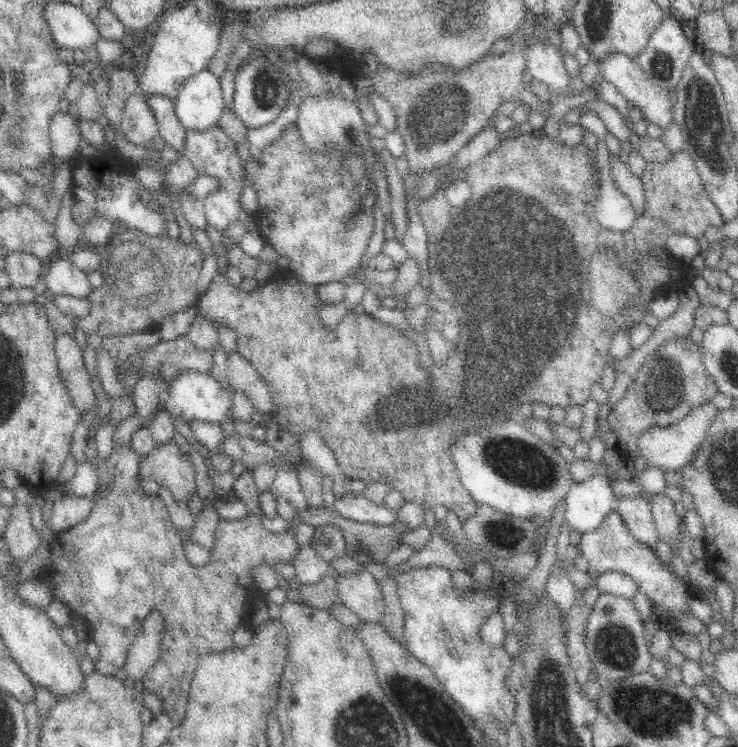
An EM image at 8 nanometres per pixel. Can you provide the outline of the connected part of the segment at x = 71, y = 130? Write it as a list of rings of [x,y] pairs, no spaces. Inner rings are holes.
[[[58,111],[50,117],[48,140],[52,156],[69,162],[70,156],[79,146],[80,130],[76,126],[74,117],[68,111]]]

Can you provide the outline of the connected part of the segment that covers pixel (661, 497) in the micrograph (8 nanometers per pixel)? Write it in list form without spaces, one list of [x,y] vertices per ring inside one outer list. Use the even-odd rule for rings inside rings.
[[[663,492],[649,496],[649,504],[655,532],[661,541],[668,542],[677,533],[675,506]]]

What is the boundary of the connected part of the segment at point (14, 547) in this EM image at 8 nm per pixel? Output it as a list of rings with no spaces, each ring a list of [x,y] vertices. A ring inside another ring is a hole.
[[[17,503],[13,508],[12,524],[4,534],[9,552],[18,559],[27,559],[39,546],[39,534],[36,531],[26,503]]]

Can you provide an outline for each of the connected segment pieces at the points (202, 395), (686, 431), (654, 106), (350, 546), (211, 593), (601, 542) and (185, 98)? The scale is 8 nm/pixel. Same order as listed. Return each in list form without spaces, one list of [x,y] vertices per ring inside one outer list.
[[[194,370],[180,371],[174,378],[169,380],[165,388],[167,398],[162,405],[175,416],[175,420],[188,423],[190,421],[202,421],[221,424],[225,414],[230,413],[230,399],[233,393],[227,394],[227,392],[221,390],[211,374]]]
[[[704,401],[674,424],[669,424],[667,427],[648,427],[640,431],[637,436],[639,460],[644,460],[647,465],[661,468],[663,471],[679,471],[684,465],[689,463],[694,449],[699,446],[700,441],[706,436],[706,429],[712,419],[715,418],[716,413],[716,406],[710,401]]]
[[[610,51],[599,58],[599,78],[598,81],[610,82],[626,101],[635,104],[636,115],[645,117],[647,121],[654,123],[662,130],[670,122],[674,121],[674,93],[661,92],[651,85],[650,80],[646,80],[642,67],[632,57],[625,55],[624,52]]]
[[[308,507],[304,510],[295,510],[296,512],[300,515],[301,522],[308,524],[308,526],[321,529],[324,526],[332,525],[341,530],[347,546],[347,550],[344,551],[344,557],[357,562],[364,569],[366,566],[370,566],[370,564],[385,564],[388,554],[392,554],[394,548],[398,548],[400,544],[403,544],[402,538],[408,532],[411,532],[410,527],[404,521],[400,521],[400,519],[396,519],[390,526],[376,526],[370,523],[350,520],[336,511],[330,511],[324,507],[321,509]]]
[[[90,431],[84,456],[96,475],[95,489],[91,494],[94,499],[92,510],[80,524],[60,532],[58,540],[49,544],[49,559],[39,570],[39,580],[48,587],[54,599],[69,608],[70,616],[75,614],[86,622],[90,641],[97,644],[101,651],[101,657],[95,660],[98,678],[107,679],[123,668],[129,648],[142,632],[148,614],[154,610],[161,614],[163,634],[160,658],[140,681],[143,689],[160,699],[162,714],[168,716],[176,727],[184,722],[190,679],[199,658],[206,653],[224,652],[235,647],[234,632],[246,616],[244,600],[248,598],[248,588],[242,584],[251,584],[251,570],[259,564],[272,565],[280,560],[292,564],[298,554],[294,532],[272,533],[252,514],[236,520],[220,519],[216,530],[216,548],[210,554],[209,563],[204,568],[196,568],[186,559],[180,532],[172,525],[164,502],[157,496],[145,494],[136,482],[137,458],[133,450],[126,444],[113,444],[110,453],[102,457],[98,453],[95,433]]]
[[[614,510],[608,512],[596,528],[581,534],[579,554],[588,563],[589,579],[608,571],[622,571],[626,576],[632,578],[651,603],[660,604],[670,611],[690,613],[686,606],[686,593],[694,593],[695,589],[682,585],[678,577],[670,575],[648,545],[636,542]]]
[[[207,68],[182,83],[175,109],[185,129],[204,130],[218,125],[223,112],[220,90],[220,77]]]

